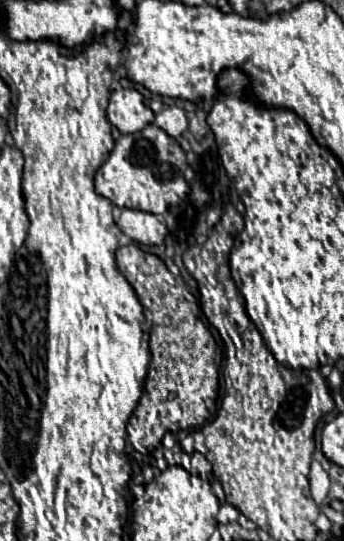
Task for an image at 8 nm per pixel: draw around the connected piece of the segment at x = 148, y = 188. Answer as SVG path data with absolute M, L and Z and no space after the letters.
M150 123L142 131L122 135L116 141L114 151L96 173L96 191L120 209L128 207L148 213L164 213L169 208L166 197L170 191L190 193L188 183L182 179L186 167L186 153L180 143Z

